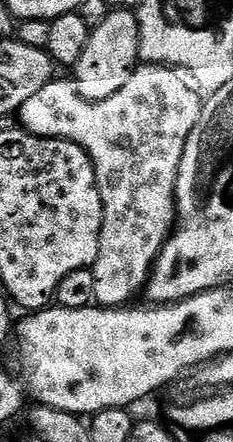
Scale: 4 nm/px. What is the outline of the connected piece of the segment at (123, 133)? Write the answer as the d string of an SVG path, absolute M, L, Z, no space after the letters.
M143 64L142 66L136 67L135 73L129 78L129 82L125 82L125 86L121 86L121 90L117 90L117 94L109 94L109 98L105 98L104 100L90 100L89 98L85 98L80 94L79 89L76 88L74 79L59 79L53 78L45 86L41 86L41 90L37 90L37 94L33 94L33 98L29 98L29 102L25 102L25 106L19 108L17 120L25 132L32 132L35 136L44 136L45 138L72 140L74 144L80 144L91 155L91 161L95 167L97 182L101 190L101 202L105 210L103 237L101 238L101 254L97 258L93 269L95 277L97 278L95 304L100 308L122 308L130 305L134 301L131 299L138 292L140 295L146 289L147 282L151 278L151 270L155 267L155 261L159 259L161 250L164 244L167 243L175 227L175 191L177 190L177 178L181 170L181 158L185 154L185 146L189 142L189 134L193 134L193 130L201 118L205 100L197 91L196 85L180 69L165 64Z

